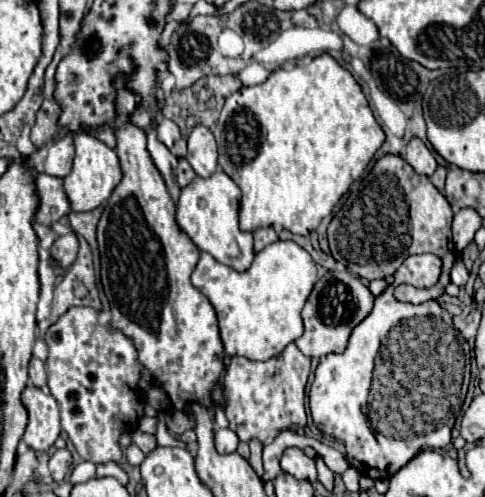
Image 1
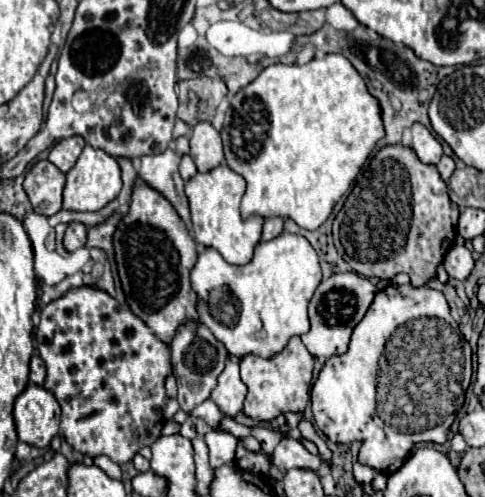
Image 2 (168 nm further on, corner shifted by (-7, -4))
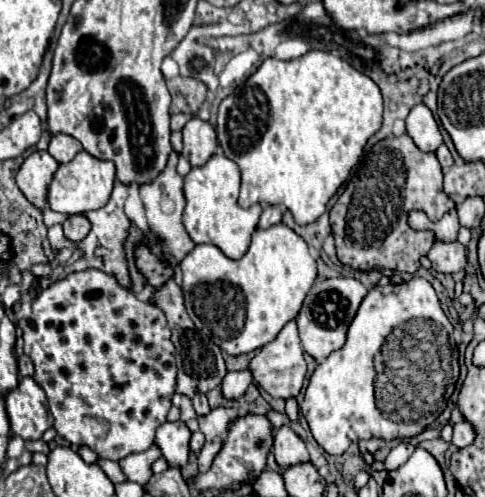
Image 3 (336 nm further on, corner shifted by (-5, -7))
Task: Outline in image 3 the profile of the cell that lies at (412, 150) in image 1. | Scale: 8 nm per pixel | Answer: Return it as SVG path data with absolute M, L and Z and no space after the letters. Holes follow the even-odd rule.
M416 104L406 118L408 136L422 152L436 152L442 144L442 134L432 112L424 104Z

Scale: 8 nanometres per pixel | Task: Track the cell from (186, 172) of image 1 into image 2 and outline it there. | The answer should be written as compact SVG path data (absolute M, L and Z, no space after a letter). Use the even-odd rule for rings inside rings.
M184 155L184 157L182 157L182 163L180 163L180 175L182 175L182 179L188 181L194 173L196 173L194 161L190 159L190 155Z

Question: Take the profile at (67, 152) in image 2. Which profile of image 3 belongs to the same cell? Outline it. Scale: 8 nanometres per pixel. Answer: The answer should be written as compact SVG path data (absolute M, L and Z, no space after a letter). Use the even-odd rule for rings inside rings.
M66 134L52 136L50 146L48 146L50 156L52 156L58 164L68 164L80 150L82 150L82 144L80 144L76 138L66 136Z

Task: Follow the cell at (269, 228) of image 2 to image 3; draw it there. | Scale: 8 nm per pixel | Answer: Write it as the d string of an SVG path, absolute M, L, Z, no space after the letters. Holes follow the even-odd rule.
M264 206L264 212L260 216L260 222L258 222L258 228L266 230L270 226L276 226L282 222L282 212L278 206Z

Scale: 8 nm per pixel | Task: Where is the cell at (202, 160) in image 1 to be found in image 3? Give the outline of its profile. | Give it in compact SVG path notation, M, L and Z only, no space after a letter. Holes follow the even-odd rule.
M190 118L188 124L184 126L182 134L184 134L182 156L194 168L204 166L216 154L216 148L218 148L216 132L208 122L204 122L200 118Z

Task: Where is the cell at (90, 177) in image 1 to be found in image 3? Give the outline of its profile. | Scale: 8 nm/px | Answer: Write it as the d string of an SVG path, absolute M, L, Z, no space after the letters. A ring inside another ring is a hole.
M82 150L82 152L78 152L78 156L74 160L70 160L70 164L58 166L54 180L50 182L48 206L66 216L98 210L110 200L114 180L116 180L116 172L114 172L114 164L110 160L98 160L98 158L90 156L86 150Z

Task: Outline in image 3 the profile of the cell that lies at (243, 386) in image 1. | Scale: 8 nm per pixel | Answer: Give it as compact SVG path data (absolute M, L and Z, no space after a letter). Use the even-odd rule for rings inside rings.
M296 320L286 324L286 328L282 328L282 332L270 344L266 344L264 348L256 352L256 356L248 364L248 372L252 374L252 382L264 392L268 392L272 398L288 400L300 394L304 376L306 376L306 360L304 360L304 350L302 350L298 332L296 332Z

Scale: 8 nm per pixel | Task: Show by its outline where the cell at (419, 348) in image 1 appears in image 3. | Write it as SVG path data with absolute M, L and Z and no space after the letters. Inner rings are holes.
M424 278L368 290L356 320L348 328L344 348L332 352L316 366L306 388L300 412L308 420L316 442L328 454L342 454L358 440L380 438L390 442L394 438L408 440L422 434L446 408L450 384L452 392L456 386L450 362L450 354L454 354L450 346L452 330L450 320L440 308L436 290ZM381 347L384 372L376 378L376 408L374 357Z

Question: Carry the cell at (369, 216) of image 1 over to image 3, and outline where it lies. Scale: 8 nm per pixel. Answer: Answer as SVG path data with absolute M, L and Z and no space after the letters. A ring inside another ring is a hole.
M408 134L380 140L378 144L372 146L370 152L362 156L346 190L330 210L330 226L332 226L332 236L336 240L338 260L362 272L372 272L382 268L382 270L414 274L420 268L420 258L428 254L436 238L434 238L434 232L430 230L414 230L408 224L408 212L422 210L428 214L432 222L438 222L454 206L456 204L442 190L442 168L436 160L436 154L420 152Z

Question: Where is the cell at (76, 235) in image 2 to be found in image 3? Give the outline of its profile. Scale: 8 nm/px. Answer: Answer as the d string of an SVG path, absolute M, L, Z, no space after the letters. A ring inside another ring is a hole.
M70 216L62 226L64 226L64 236L72 242L82 242L90 232L90 222L84 216Z

